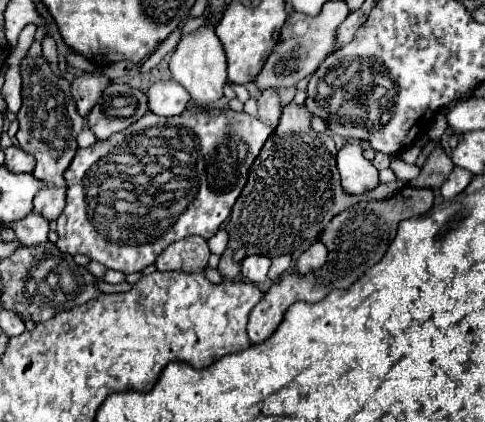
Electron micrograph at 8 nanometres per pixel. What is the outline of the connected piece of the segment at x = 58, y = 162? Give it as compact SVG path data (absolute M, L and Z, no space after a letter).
M38 55L34 59L22 59L20 63L22 73L22 109L18 111L18 123L20 129L16 133L16 139L20 147L26 153L32 153L36 157L36 169L32 175L36 175L38 181L44 183L44 187L34 197L34 211L42 213L48 221L58 219L58 215L64 209L66 203L66 181L64 171L72 163L76 155L76 137L82 131L84 119L78 115L70 83L62 77L52 75L52 69L44 55Z

